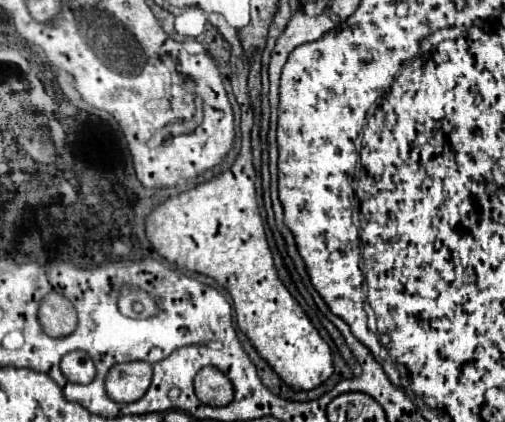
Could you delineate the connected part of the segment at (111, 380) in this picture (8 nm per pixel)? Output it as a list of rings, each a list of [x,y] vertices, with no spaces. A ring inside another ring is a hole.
[[[149,362],[115,364],[105,380],[105,390],[115,402],[137,402],[151,386],[153,366]]]

